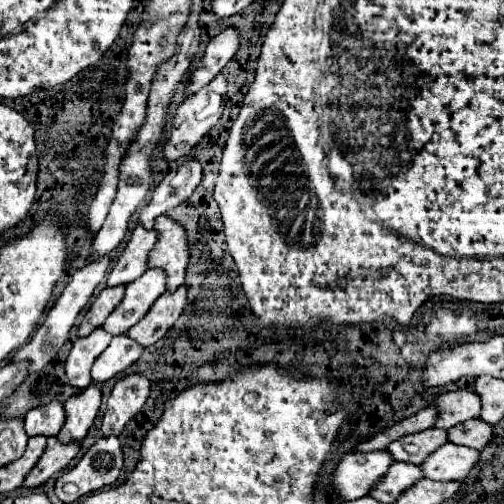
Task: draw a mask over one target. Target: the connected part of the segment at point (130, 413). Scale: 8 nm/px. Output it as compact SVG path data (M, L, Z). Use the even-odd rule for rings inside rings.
M141 374L123 376L115 382L101 422L103 436L119 436L125 424L143 408L149 398L149 382Z

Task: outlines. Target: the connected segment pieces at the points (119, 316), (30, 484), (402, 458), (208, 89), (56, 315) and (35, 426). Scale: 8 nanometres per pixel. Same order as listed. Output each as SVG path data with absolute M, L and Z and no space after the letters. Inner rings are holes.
M157 268L147 270L141 278L127 286L121 304L103 322L105 332L109 332L111 336L125 334L131 326L135 326L141 320L141 316L149 312L151 304L163 292L165 292L165 272L157 272Z
M57 438L47 440L45 454L35 464L35 468L29 472L23 486L25 488L37 488L37 486L45 484L51 476L65 470L77 452L79 452L79 444L57 444Z
M431 428L419 434L409 434L399 440L393 440L393 444L389 444L385 450L397 462L421 464L425 456L429 456L429 452L437 450L445 442L447 442L447 432L439 428Z
M217 76L215 80L211 80L205 88L201 88L197 94L187 96L183 100L183 104L175 110L175 116L171 118L171 132L169 138L163 144L163 158L173 162L181 156L187 156L191 152L191 148L217 124L217 120L221 118L223 112L223 104L225 104L225 96L227 96L227 80L225 76Z
M113 250L109 256L103 256L101 260L91 262L89 266L77 270L77 272L71 276L71 280L69 280L69 284L65 286L63 294L61 294L61 296L55 300L55 304L51 306L51 310L49 310L45 322L41 324L41 328L33 334L33 338L29 340L29 344L25 344L25 346L21 346L21 348L17 350L17 354L13 356L11 362L23 362L23 360L27 360L27 362L29 362L29 372L39 372L43 366L47 366L47 364L57 356L57 352L61 350L61 346L63 346L63 344L67 342L67 338L69 338L69 330L71 330L71 326L75 324L77 314L85 308L85 304L87 304L89 298L93 296L93 290L103 282L105 272L107 272L107 266L109 266L109 262L111 262L113 256L115 256L115 250Z
M51 402L29 410L25 418L27 436L57 436L65 424L65 410L59 402Z

